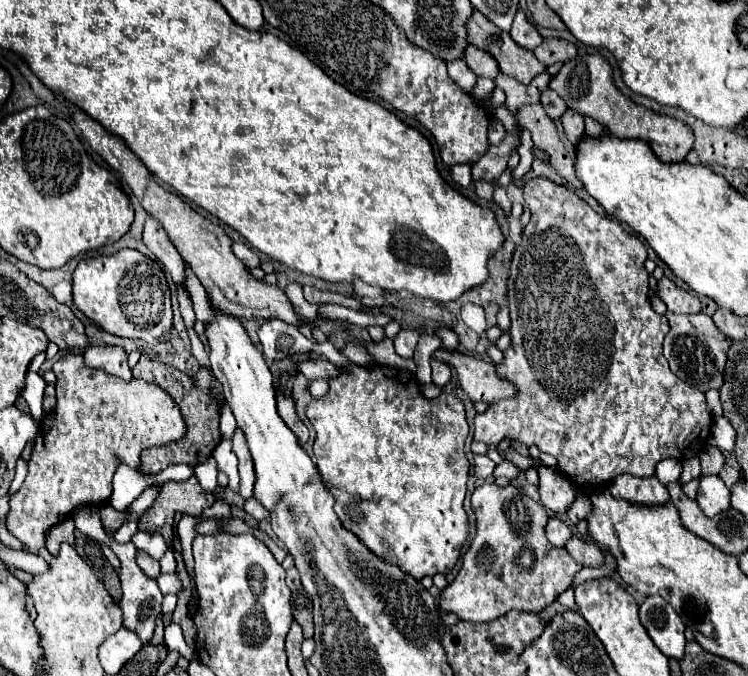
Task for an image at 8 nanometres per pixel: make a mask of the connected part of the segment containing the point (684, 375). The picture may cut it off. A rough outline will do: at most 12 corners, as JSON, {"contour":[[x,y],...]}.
{"contour":[[667,313],[677,377],[721,389],[731,339],[705,313]]}

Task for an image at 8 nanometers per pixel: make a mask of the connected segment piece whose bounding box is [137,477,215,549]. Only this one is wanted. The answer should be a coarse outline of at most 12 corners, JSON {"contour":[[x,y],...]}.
{"contour":[[195,477],[167,481],[139,531],[173,549],[175,513],[199,517],[213,503]]}

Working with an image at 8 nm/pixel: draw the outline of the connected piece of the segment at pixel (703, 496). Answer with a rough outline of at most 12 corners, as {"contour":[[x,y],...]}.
{"contour":[[703,475],[697,503],[707,517],[731,507],[717,475]]}

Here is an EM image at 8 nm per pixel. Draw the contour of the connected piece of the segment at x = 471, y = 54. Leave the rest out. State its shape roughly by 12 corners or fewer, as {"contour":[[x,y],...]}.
{"contour":[[475,45],[467,49],[465,61],[479,77],[495,81],[499,63],[489,51]]}

